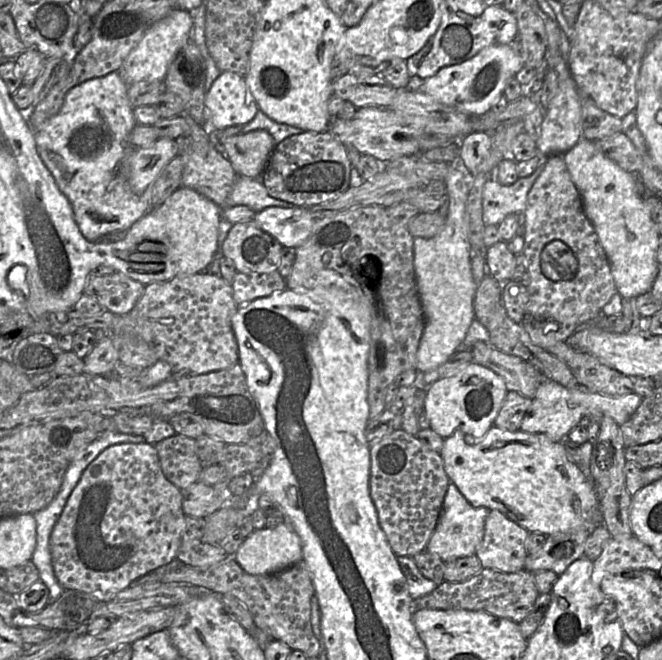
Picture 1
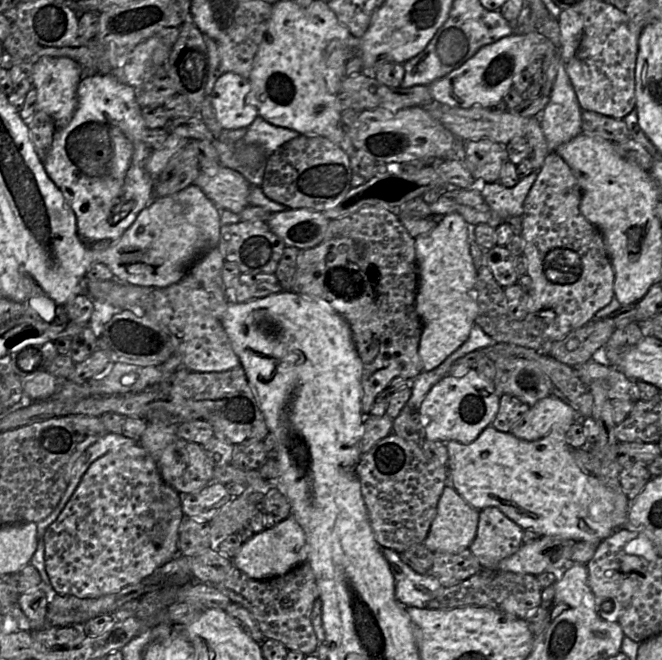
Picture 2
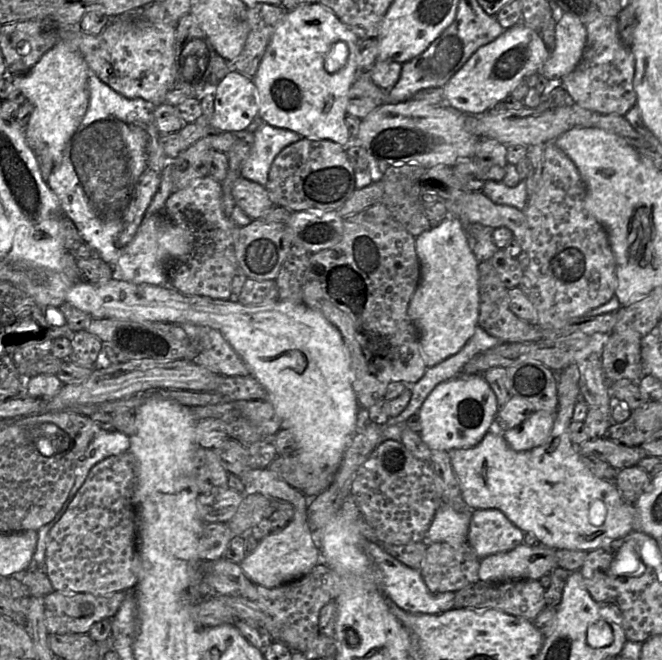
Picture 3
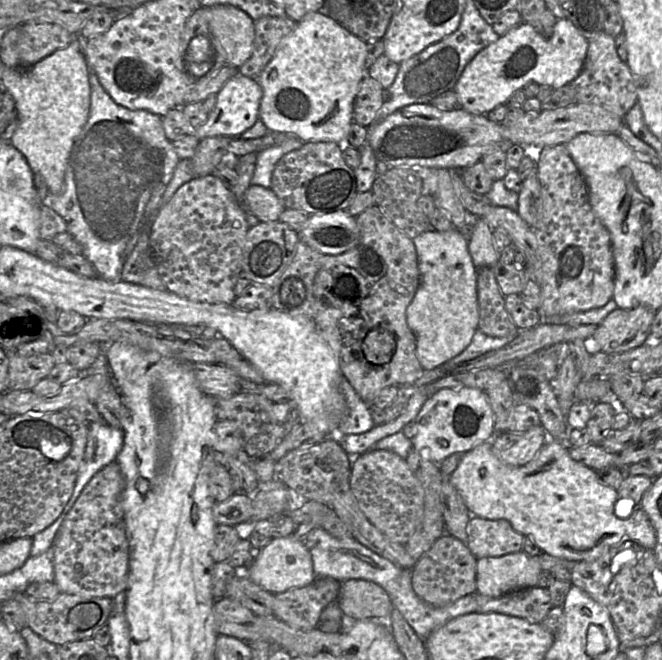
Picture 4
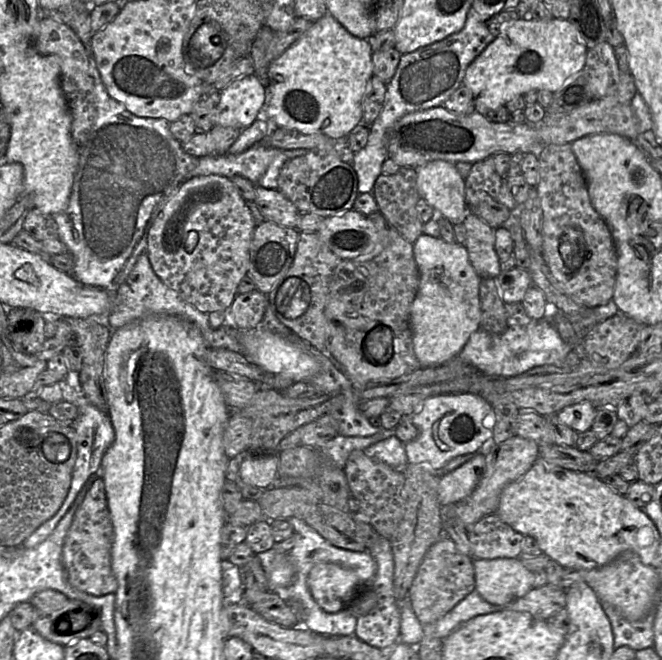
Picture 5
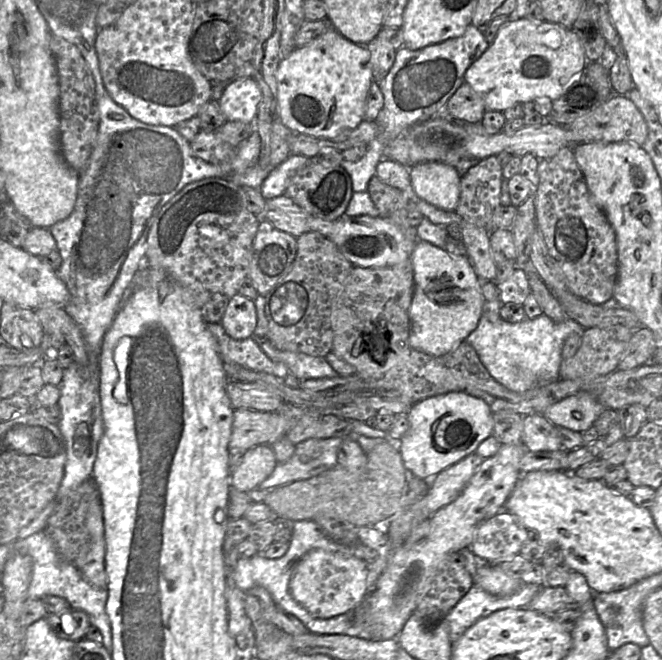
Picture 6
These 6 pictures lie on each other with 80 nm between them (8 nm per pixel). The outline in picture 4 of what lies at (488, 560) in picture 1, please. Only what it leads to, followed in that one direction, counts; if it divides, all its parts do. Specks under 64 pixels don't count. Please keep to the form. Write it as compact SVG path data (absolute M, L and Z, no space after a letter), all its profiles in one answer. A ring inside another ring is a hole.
M471 516L467 533L467 546L477 559L498 557L523 549L524 536L504 519Z

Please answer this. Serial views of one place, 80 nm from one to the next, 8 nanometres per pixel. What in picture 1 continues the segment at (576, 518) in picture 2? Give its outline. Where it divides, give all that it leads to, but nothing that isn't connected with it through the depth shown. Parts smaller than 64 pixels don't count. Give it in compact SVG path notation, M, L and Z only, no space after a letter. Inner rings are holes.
M493 425L481 439L474 439L462 432L455 432L444 438L440 455L450 482L455 484L473 507L499 510L529 532L545 536L576 530L588 530L591 533L598 525L592 521L593 510L598 506L594 486L568 458L562 441L553 441L543 434L528 433L520 429L508 431Z

